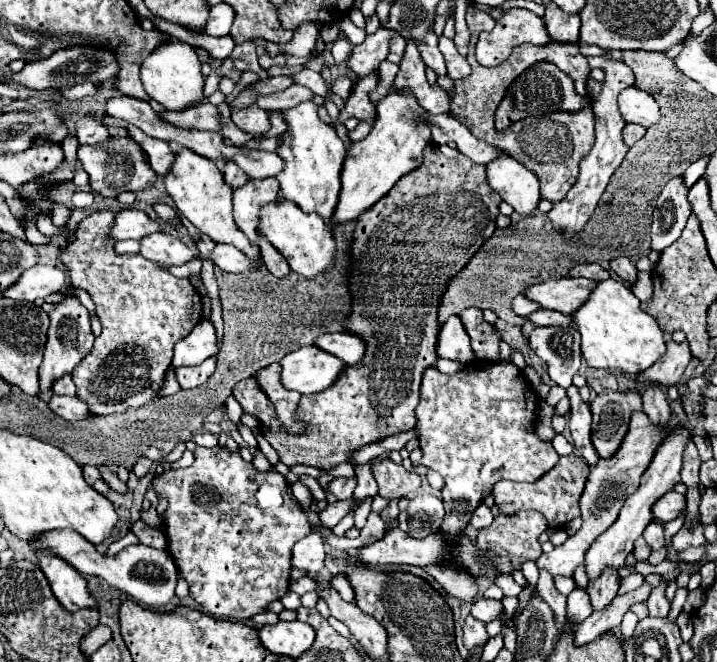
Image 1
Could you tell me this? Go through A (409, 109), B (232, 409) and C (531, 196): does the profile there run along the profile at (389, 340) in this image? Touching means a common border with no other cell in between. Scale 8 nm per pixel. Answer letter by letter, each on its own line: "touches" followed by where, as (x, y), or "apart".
A: touches (397, 180)
B: touches (238, 402)
C: touches (490, 185)

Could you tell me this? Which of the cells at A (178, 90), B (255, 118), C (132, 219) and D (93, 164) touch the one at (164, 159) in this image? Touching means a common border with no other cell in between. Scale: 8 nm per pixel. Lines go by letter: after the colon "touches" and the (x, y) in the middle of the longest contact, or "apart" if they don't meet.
A: apart
B: apart
C: apart
D: touches (137, 141)

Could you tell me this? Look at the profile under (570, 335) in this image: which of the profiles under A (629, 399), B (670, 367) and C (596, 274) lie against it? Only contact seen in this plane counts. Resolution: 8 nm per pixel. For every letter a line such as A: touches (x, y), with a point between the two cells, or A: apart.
A: apart
B: apart
C: apart

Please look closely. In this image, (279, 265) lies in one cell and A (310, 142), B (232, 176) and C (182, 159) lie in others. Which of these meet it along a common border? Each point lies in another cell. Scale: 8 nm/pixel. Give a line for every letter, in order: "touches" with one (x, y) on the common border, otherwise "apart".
A: apart
B: apart
C: touches (259, 250)

